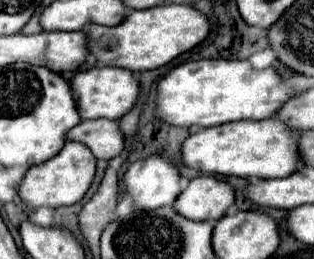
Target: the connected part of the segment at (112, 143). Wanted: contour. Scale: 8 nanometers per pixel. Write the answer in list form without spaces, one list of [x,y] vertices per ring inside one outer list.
[[[108,119],[80,121],[66,133],[66,139],[84,143],[96,159],[112,159],[124,149],[124,137],[118,123]]]

